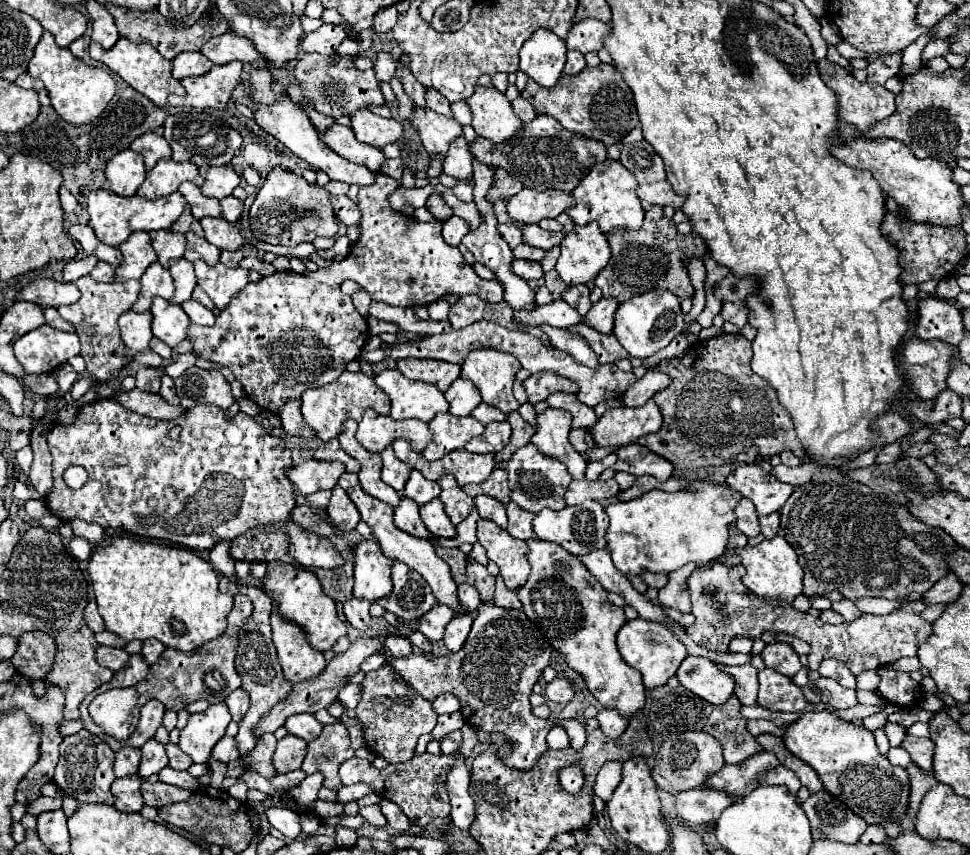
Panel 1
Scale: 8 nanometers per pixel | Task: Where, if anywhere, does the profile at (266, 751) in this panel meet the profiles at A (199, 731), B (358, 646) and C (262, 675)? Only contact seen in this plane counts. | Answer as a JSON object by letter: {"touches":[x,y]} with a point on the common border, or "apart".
{"A":"apart","B":{"touches":[264,733]},"C":{"touches":[252,748]}}

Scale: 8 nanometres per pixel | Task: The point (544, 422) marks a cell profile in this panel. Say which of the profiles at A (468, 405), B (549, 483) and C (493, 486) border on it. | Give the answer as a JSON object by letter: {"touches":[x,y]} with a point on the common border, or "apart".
{"A":"apart","B":{"touches":[553,458]},"C":"apart"}

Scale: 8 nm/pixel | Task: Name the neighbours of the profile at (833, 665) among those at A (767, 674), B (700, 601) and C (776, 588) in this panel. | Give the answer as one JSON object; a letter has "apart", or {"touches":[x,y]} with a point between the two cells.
{"A":"apart","B":{"touches":[840,662]},"C":"apart"}

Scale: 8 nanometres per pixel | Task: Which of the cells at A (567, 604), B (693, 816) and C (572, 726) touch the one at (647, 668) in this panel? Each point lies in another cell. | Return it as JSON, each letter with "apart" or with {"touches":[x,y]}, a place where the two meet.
{"A":{"touches":[624,658]},"B":"apart","C":"apart"}

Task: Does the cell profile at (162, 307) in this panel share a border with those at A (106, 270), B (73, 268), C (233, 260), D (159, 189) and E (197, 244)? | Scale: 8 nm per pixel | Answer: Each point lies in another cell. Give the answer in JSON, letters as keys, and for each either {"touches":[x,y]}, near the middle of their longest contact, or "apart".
{"A":"apart","B":"apart","C":"apart","D":"apart","E":"apart"}

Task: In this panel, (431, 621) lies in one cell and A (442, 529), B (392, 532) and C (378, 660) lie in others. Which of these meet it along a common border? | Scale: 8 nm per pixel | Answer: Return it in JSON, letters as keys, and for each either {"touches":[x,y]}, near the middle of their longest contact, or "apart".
{"A":"apart","B":{"touches":[448,606]},"C":"apart"}

